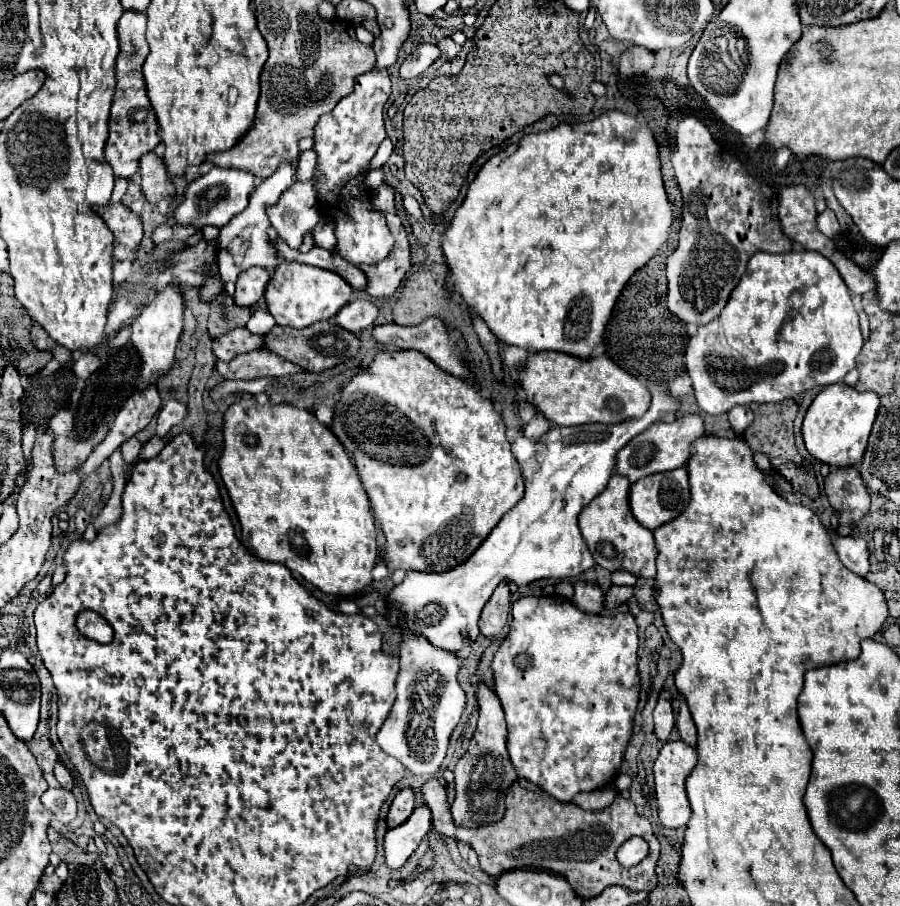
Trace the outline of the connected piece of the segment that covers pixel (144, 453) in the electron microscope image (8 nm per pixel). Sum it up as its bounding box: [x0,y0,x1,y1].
[135,438,165,462]

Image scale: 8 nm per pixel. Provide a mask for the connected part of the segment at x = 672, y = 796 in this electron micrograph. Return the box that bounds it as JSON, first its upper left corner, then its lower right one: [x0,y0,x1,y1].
[653,740,697,828]

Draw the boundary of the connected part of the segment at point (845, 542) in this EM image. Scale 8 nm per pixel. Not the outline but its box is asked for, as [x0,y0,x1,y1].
[833,534,871,576]

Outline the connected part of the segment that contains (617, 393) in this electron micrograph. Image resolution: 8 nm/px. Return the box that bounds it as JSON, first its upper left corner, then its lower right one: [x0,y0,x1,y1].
[519,352,651,426]

